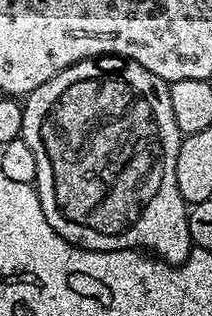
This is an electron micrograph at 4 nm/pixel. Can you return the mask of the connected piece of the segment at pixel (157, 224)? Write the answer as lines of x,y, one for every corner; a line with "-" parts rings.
104,56
102,58
86,58
84,62
65,68
57,76
53,76
41,88
26,95
22,103
23,128
21,136
29,148
33,148
33,160
37,160
37,176
33,183
41,200
41,212
45,212
45,220
53,224
53,232
57,232
66,242
72,242
83,250
142,250
158,256
170,266
178,266
190,256
193,243
187,227
189,203
181,196
177,188
177,152
181,135
177,128
177,120
173,120
173,104
171,103
171,87
161,76
153,76
141,64
129,62
125,58

